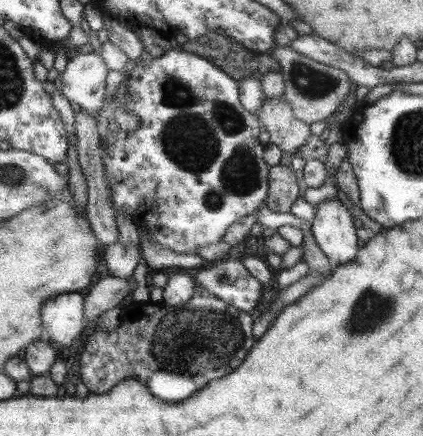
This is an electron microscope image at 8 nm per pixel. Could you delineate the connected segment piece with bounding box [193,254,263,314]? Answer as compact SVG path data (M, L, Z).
M235 254L209 264L193 278L196 285L203 284L214 296L250 314L262 299L262 285Z

